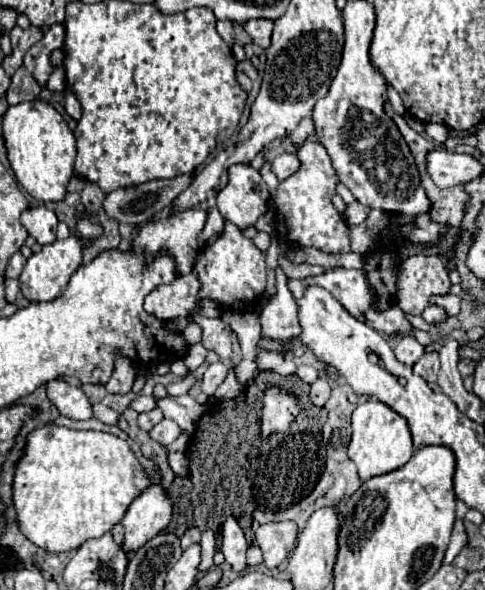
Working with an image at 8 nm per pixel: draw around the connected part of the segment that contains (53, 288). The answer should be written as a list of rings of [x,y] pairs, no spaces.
[[[70,235],[64,241],[54,241],[50,245],[44,245],[42,251],[34,253],[26,261],[24,271],[18,277],[22,295],[30,303],[34,303],[34,301],[54,301],[54,297],[58,297],[58,293],[62,293],[62,289],[66,289],[70,275],[80,267],[80,263],[82,263],[82,245],[74,235]]]

